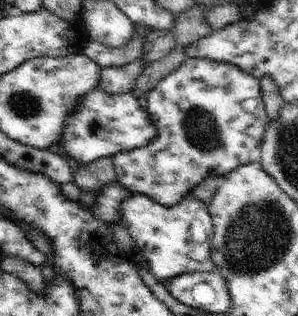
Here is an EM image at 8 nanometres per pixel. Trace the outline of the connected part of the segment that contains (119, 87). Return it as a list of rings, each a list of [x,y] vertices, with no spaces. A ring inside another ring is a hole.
[[[144,57],[139,58],[136,62],[116,67],[102,68],[98,88],[108,94],[132,93],[136,86],[136,78],[142,74],[142,70],[147,66]]]

